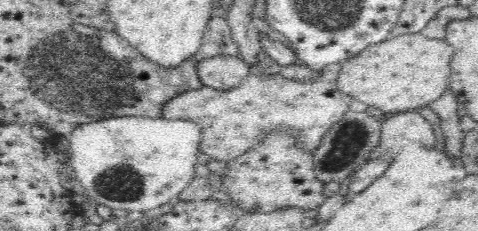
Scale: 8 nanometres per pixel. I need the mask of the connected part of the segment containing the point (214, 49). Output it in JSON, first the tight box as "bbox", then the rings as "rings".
{"bbox":[193,16,238,62],"rings":[[[212,16],[204,32],[201,46],[193,58],[199,62],[207,57],[227,55],[238,56],[238,44],[232,37],[225,16]]]}

